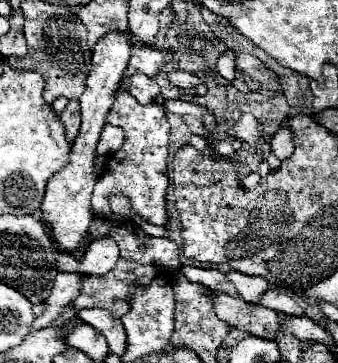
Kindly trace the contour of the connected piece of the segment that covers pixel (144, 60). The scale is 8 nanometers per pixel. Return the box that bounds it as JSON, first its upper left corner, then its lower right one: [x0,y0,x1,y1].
[116,42,174,96]

